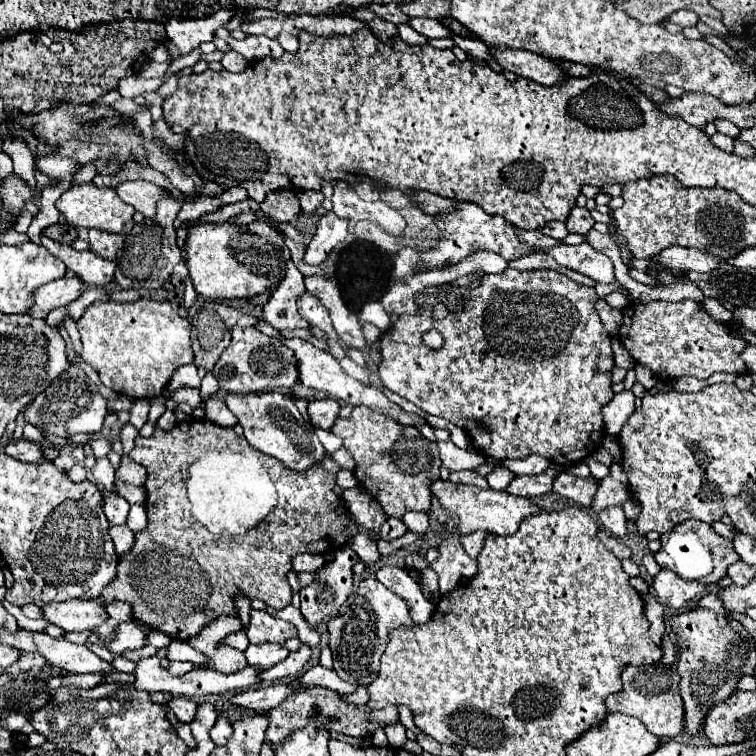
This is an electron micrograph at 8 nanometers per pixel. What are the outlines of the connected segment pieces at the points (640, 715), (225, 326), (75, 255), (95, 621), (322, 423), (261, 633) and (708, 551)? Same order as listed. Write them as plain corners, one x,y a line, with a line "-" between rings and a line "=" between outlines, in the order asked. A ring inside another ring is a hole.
627,665
621,673
623,689
609,695
605,705
609,713
625,713
637,717
651,733
659,737
677,737
683,731
683,701
679,695
679,673
671,665
=
197,297
189,309
189,321
193,325
193,331
191,331
191,343
193,343
193,351
195,351
195,359
193,363
197,367
203,367
203,369
213,369
213,365
217,363
219,355
225,351
225,347
229,345
231,341
231,329
235,325
241,325
241,327
251,327
251,325
257,325
261,323
259,317
251,317
247,313
241,313
233,307
227,307
225,303
213,303
213,301
207,301
203,297
=
41,235
41,245
47,247
51,255
59,257
67,265
67,269
81,277
87,285
105,287
113,279
115,261
95,257
91,251
75,251
69,245
57,243
45,235
=
69,599
61,603
51,603
43,607
45,619
63,631
89,631
107,621
107,611
97,599
=
323,399
323,401
311,401
309,403
309,421
313,427
319,429
331,429
333,421
339,417
339,403
335,399
=
251,609
251,623
247,629
251,643
275,643
283,645
287,639
297,637
295,625
271,617
267,611
=
697,519
679,523
671,531
663,533
659,541
661,541
661,549
655,553
655,561
661,567
675,571
683,579
703,581
705,585
717,583
721,577
727,575
727,567
739,561
739,555
733,549
733,541
717,535
709,523
703,523

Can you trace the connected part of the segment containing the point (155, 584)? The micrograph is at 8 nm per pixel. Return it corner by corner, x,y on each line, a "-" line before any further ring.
193,419
175,425
169,431
157,429
153,437
137,437
135,449
129,453
129,457
143,465
147,469
147,515
149,525
135,533
135,545
133,551
127,553
127,557
119,559
117,577
103,589
103,601
105,605
113,599
127,601
133,607
133,617
141,623
163,631
165,635
173,639
187,641
189,637
197,635
199,629
205,625
205,621
211,621
219,615
233,615
233,595
235,591
243,591
249,599
261,599
273,609
283,609
291,603
293,591
289,591
289,583
285,579
287,571
291,569
291,557
307,551
307,553
323,553
337,549
345,545
355,533
361,533
361,529
355,525
355,521
349,517
347,509
343,507
341,495
337,495
335,489
335,475
327,473
321,465
315,465
315,469
307,469
303,473
291,471
291,469
277,469
277,485
283,489
277,507
253,529
249,529
245,535
239,537
215,537
209,533
197,519
191,517
191,501
187,497
187,481
189,481
189,467
193,461
203,457
209,451
251,451
253,447
247,443
245,437
235,435
233,429
219,427
207,419

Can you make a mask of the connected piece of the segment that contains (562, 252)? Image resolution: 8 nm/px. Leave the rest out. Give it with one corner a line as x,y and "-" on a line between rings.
589,243
559,245
555,247
553,259
563,267
591,277
597,283
615,283
611,259
603,251
591,247

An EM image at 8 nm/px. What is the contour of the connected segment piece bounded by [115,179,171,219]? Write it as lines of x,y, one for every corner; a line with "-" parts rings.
125,181
121,185
115,187
117,195
133,205
145,219
155,219
155,209
157,209
157,203
163,199
163,197
169,197
171,191
169,189
163,189
155,183
149,183
149,181

